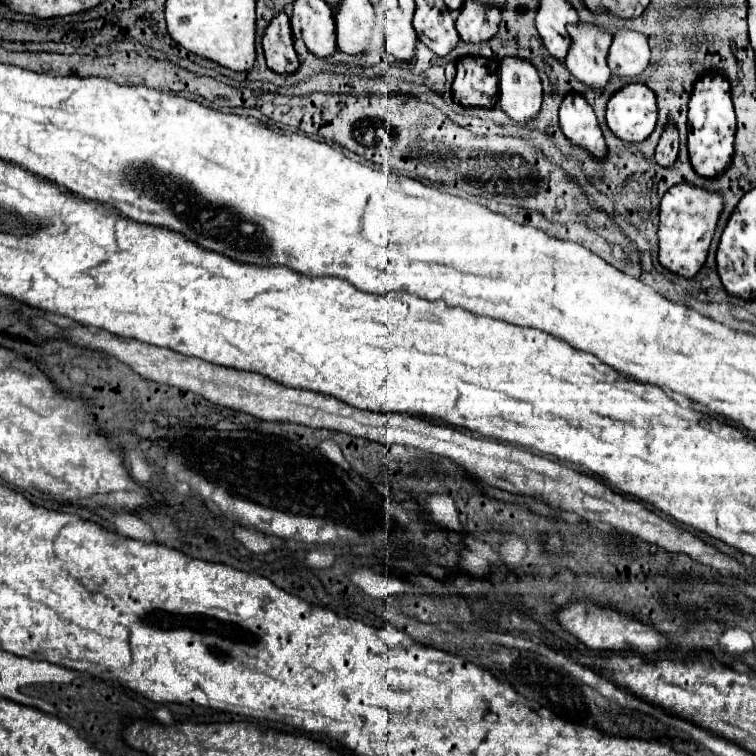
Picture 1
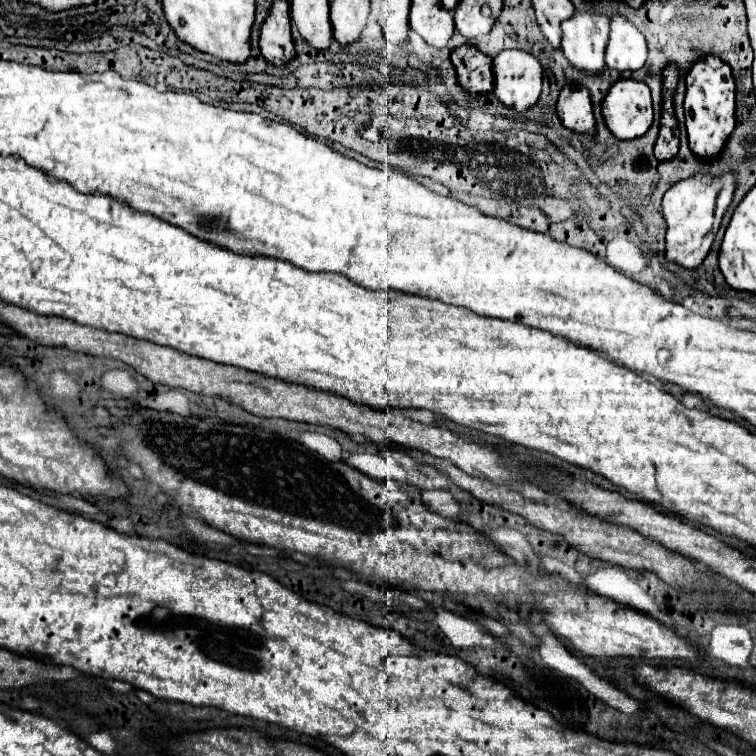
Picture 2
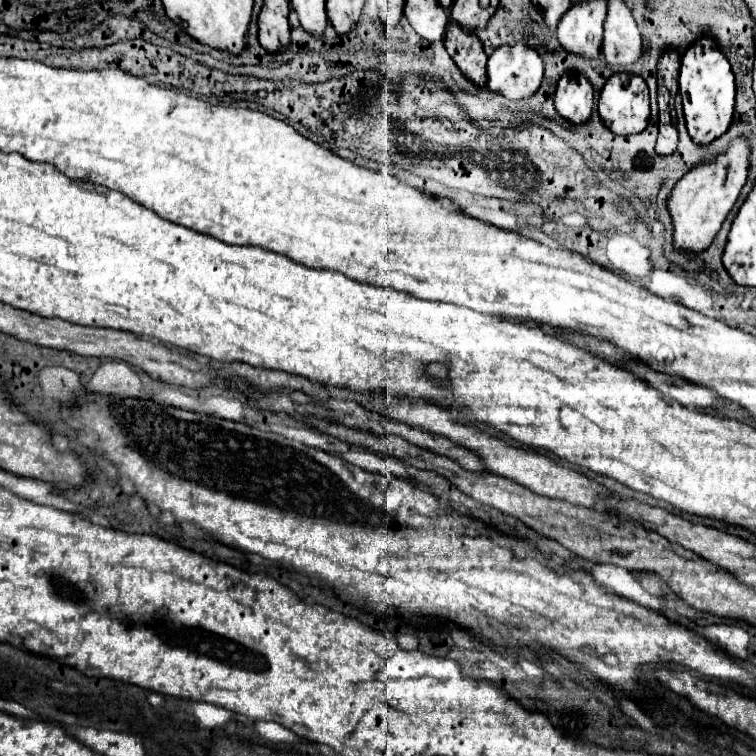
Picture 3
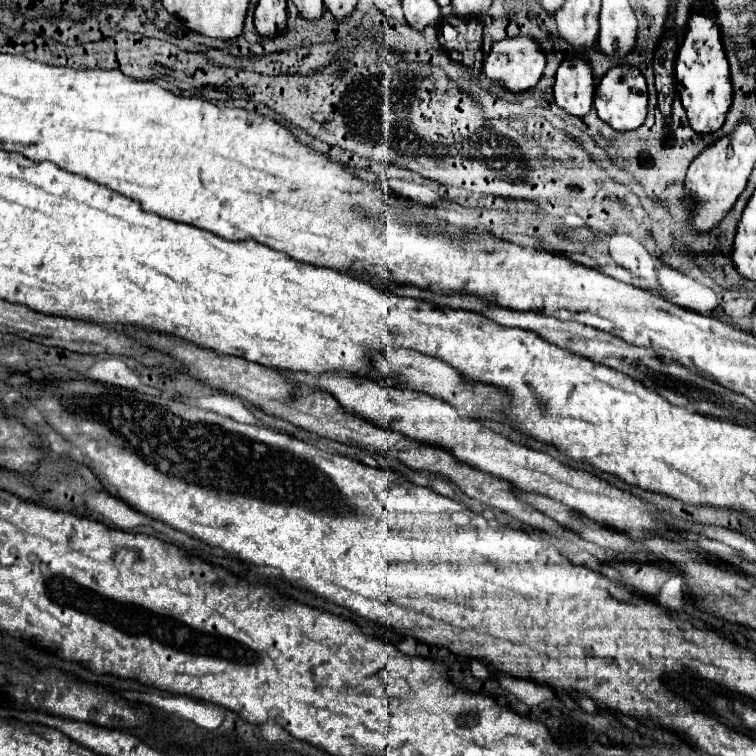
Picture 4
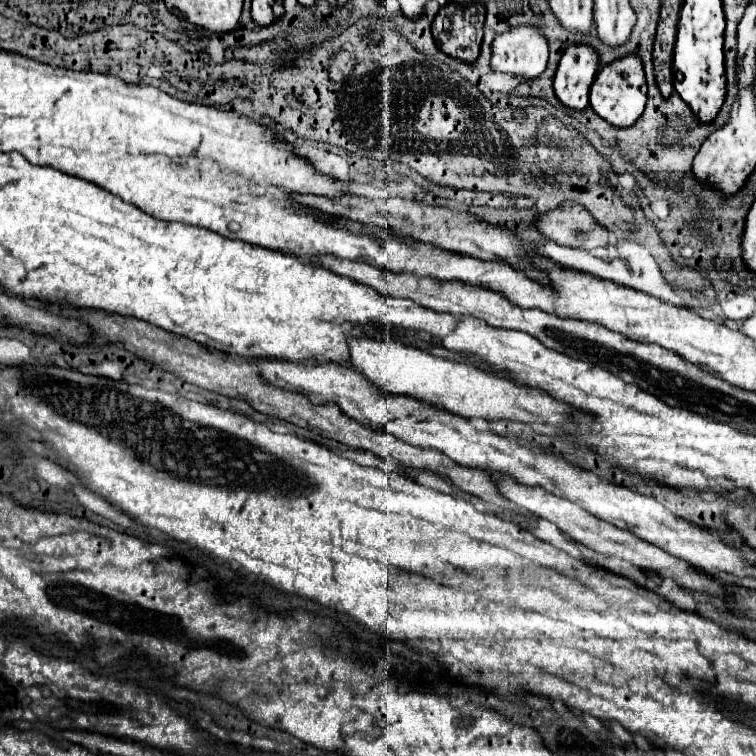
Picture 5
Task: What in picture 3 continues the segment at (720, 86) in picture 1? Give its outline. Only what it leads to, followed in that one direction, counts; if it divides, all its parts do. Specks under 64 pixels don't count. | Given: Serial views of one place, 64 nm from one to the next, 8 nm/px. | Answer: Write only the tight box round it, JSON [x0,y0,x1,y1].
[680,34,734,144]

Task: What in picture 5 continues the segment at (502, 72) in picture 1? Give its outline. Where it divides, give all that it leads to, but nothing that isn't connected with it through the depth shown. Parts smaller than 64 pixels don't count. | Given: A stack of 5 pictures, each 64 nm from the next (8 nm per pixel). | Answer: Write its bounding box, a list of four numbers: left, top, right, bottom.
[490,26,548,78]

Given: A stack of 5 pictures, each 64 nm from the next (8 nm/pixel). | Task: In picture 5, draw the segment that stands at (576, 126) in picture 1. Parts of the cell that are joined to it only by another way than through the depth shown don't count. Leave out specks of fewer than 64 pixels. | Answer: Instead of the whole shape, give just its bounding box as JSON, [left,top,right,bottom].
[554,44,600,110]

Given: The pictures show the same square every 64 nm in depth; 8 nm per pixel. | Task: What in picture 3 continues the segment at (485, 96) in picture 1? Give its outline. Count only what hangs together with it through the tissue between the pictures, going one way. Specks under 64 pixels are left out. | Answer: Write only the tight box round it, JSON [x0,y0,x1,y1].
[444,20,486,86]

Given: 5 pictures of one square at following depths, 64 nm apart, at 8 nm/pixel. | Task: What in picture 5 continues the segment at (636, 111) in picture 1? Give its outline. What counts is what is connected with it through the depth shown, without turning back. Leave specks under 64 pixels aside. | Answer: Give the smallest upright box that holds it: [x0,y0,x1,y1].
[590,54,646,126]

